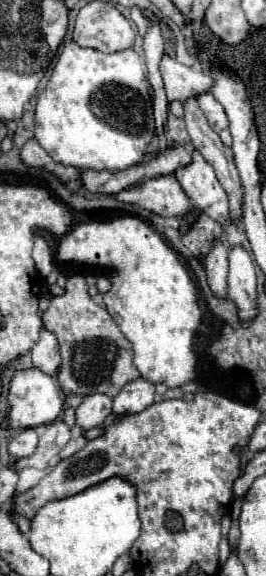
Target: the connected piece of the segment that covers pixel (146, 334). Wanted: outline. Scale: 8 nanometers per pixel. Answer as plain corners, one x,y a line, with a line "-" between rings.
126,215
106,223
92,221
76,225
60,241
58,259
86,265
110,265
114,269
112,289
104,295
104,303
124,337
132,343
136,369
144,379
154,383
182,387
196,379
184,375
194,375
194,365
198,363
194,339
202,311
194,295
192,277
188,277
186,267
169,246
150,223

